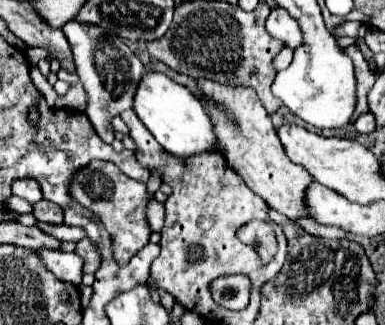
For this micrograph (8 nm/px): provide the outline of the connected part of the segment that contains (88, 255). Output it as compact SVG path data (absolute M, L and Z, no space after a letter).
M89 238L77 242L75 254L79 254L85 260L85 268L83 268L85 272L95 274L95 270L99 270L99 252L95 250L95 244Z

